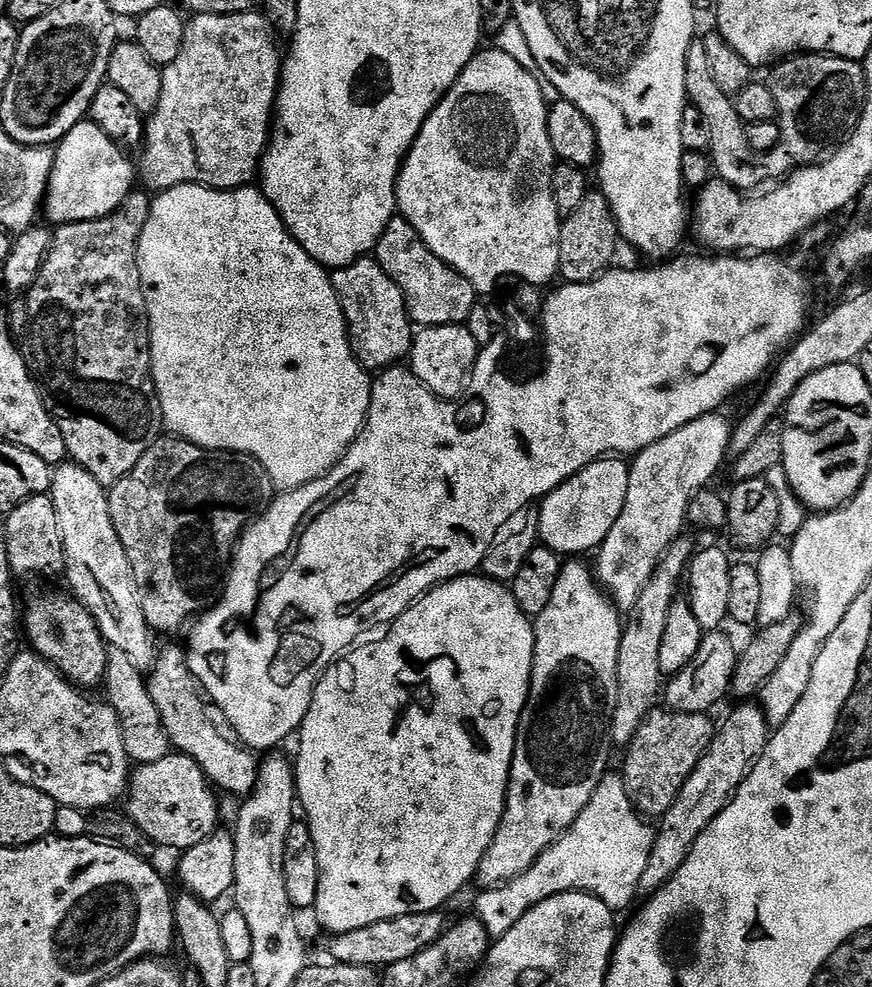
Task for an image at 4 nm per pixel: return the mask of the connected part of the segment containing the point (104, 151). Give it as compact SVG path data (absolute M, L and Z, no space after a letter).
M83 120L78 124L78 126L73 128L73 130L70 130L67 135L65 135L63 139L59 141L59 144L55 149L55 154L55 162L52 166L51 178L48 181L48 192L45 196L44 203L45 217L48 216L53 221L50 221L53 225L59 226L61 224L68 224L74 221L92 221L97 220L100 217L106 217L111 214L114 209L120 208L122 202L135 189L136 184L134 184L134 182L136 183L138 176L135 163L132 164L131 160L126 156L128 155L127 151L121 145L116 144L100 126L91 120Z

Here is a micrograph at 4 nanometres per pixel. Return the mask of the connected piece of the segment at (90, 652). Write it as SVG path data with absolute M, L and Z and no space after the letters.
M36 592L22 612L22 628L37 656L48 660L66 680L84 690L105 683L108 674L109 645L105 643L91 612L75 595L64 592Z

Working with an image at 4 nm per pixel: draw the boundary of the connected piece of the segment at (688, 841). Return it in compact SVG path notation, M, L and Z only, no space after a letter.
M740 702L735 706L737 708L725 718L724 725L715 729L712 744L698 766L694 766L694 774L690 774L690 778L684 783L670 810L659 817L660 829L655 829L650 858L638 882L641 897L654 895L667 880L674 878L678 866L686 862L702 830L706 830L706 826L710 826L710 822L714 822L714 818L718 818L722 810L726 810L726 806L732 801L732 795L740 789L742 782L746 782L766 750L770 725L764 716L764 709L756 702Z

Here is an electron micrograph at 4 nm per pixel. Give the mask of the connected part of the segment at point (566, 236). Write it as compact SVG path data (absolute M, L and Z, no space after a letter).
M589 190L586 198L582 198L582 203L578 205L578 210L574 214L563 217L560 225L560 271L559 275L570 284L588 284L597 276L609 271L612 259L616 256L616 240L618 244L618 229L616 219L606 202L603 192L599 190Z

